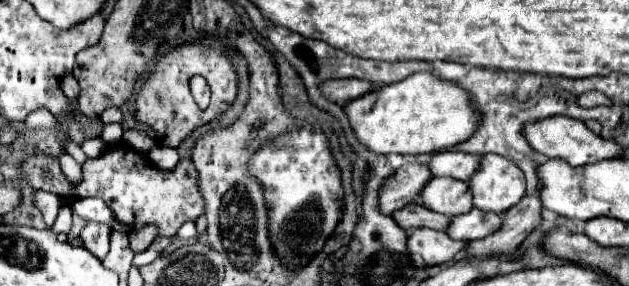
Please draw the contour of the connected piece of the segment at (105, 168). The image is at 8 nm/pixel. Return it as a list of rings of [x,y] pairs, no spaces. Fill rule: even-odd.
[[[125,141],[109,145],[107,151],[103,151],[95,159],[87,159],[83,163],[83,179],[79,183],[71,183],[61,171],[59,161],[47,153],[35,153],[25,157],[19,169],[33,189],[43,187],[45,191],[51,191],[59,197],[71,199],[101,197],[111,209],[113,217],[119,223],[127,225],[129,231],[139,231],[147,225],[153,225],[159,229],[159,235],[173,237],[185,221],[197,221],[201,215],[205,215],[205,199],[201,195],[201,189],[197,187],[197,167],[193,167],[189,157],[179,159],[173,171],[165,171]],[[43,167],[49,169],[53,177],[51,181],[41,185],[37,183],[37,175],[41,175]]]

